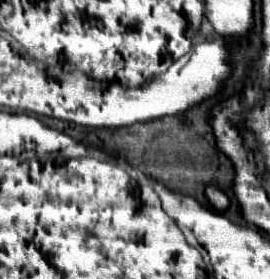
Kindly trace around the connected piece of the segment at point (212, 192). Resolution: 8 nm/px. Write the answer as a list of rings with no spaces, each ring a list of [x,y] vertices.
[[[206,187],[204,195],[206,195],[208,203],[212,205],[212,209],[214,209],[214,211],[218,211],[218,213],[226,211],[226,209],[228,209],[228,205],[230,205],[230,199],[226,197],[226,193],[224,193],[224,191],[220,191],[220,189],[216,189],[216,187]]]

